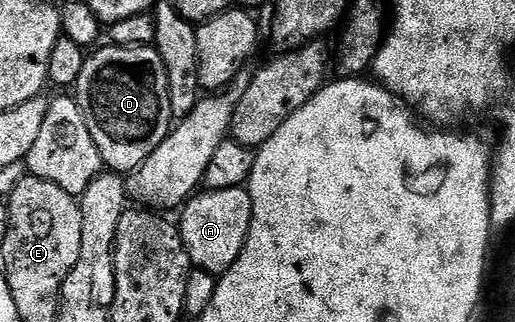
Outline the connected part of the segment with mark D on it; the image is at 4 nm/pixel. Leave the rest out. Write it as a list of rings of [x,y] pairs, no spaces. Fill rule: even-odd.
[[[151,44],[148,45],[108,45],[105,49],[97,48],[96,57],[89,56],[82,67],[82,75],[76,81],[74,86],[75,96],[78,98],[80,108],[84,110],[84,118],[90,127],[90,135],[94,135],[94,143],[102,155],[105,166],[109,170],[115,171],[121,175],[128,175],[140,168],[144,161],[150,159],[150,155],[158,146],[168,137],[174,128],[174,118],[170,111],[170,91],[168,90],[168,76],[166,67],[162,63],[162,55]]]

